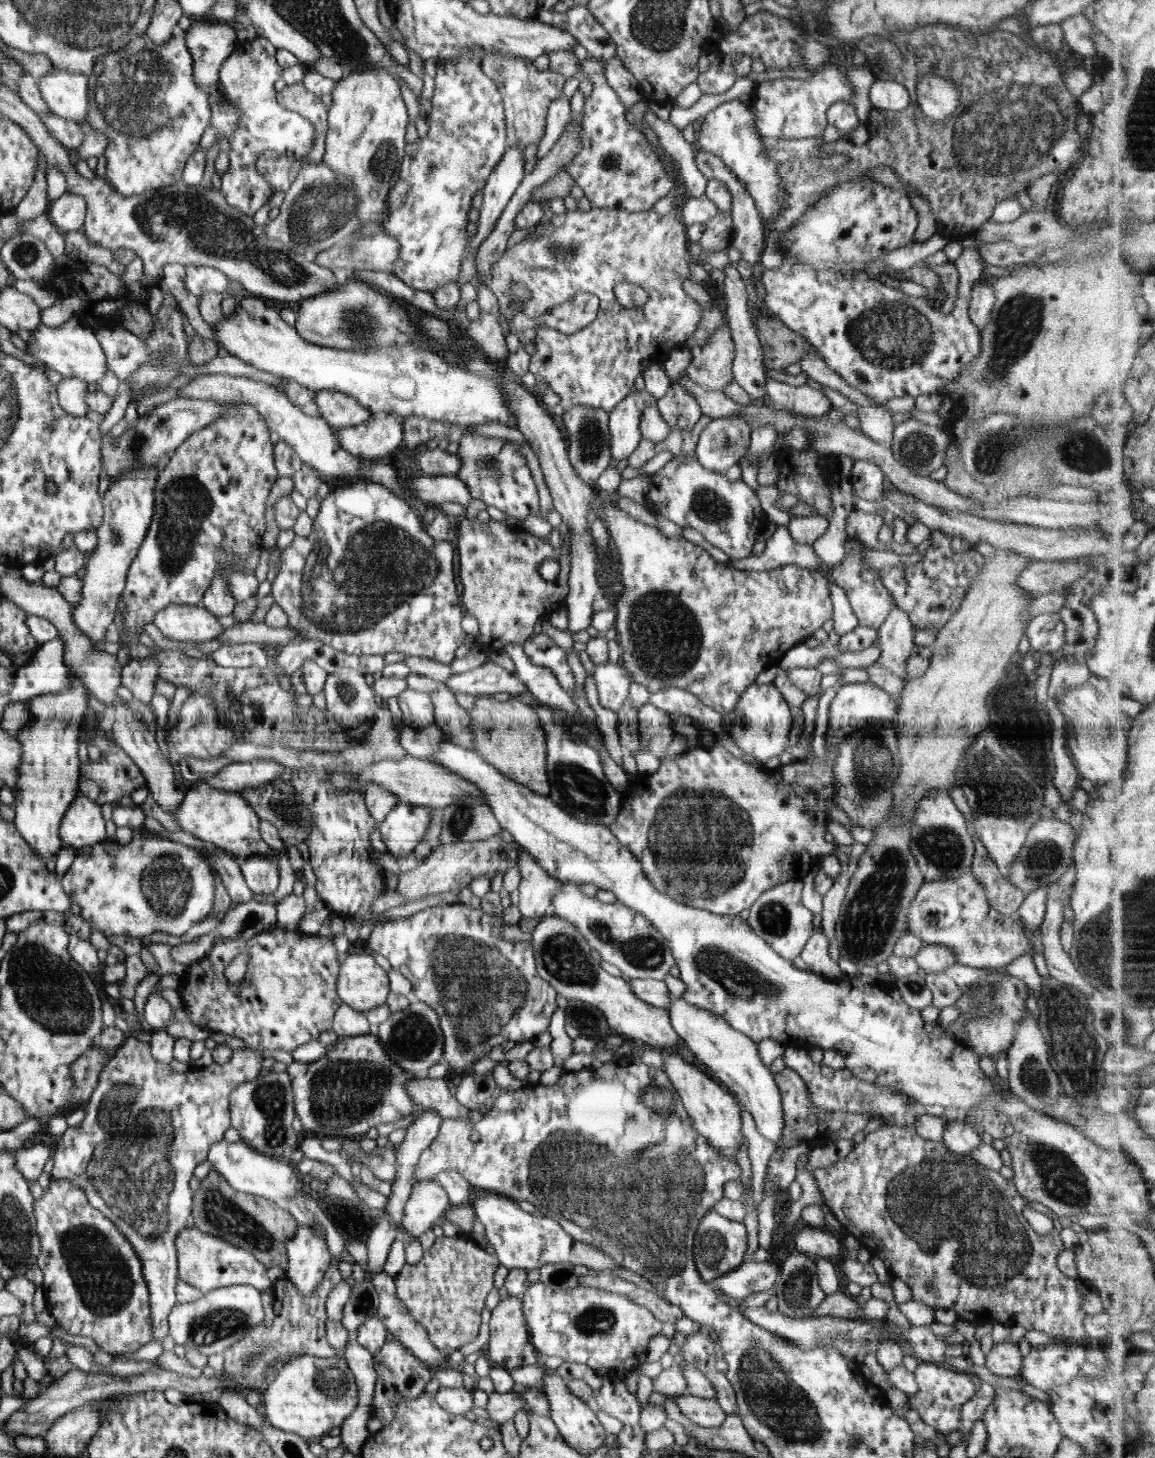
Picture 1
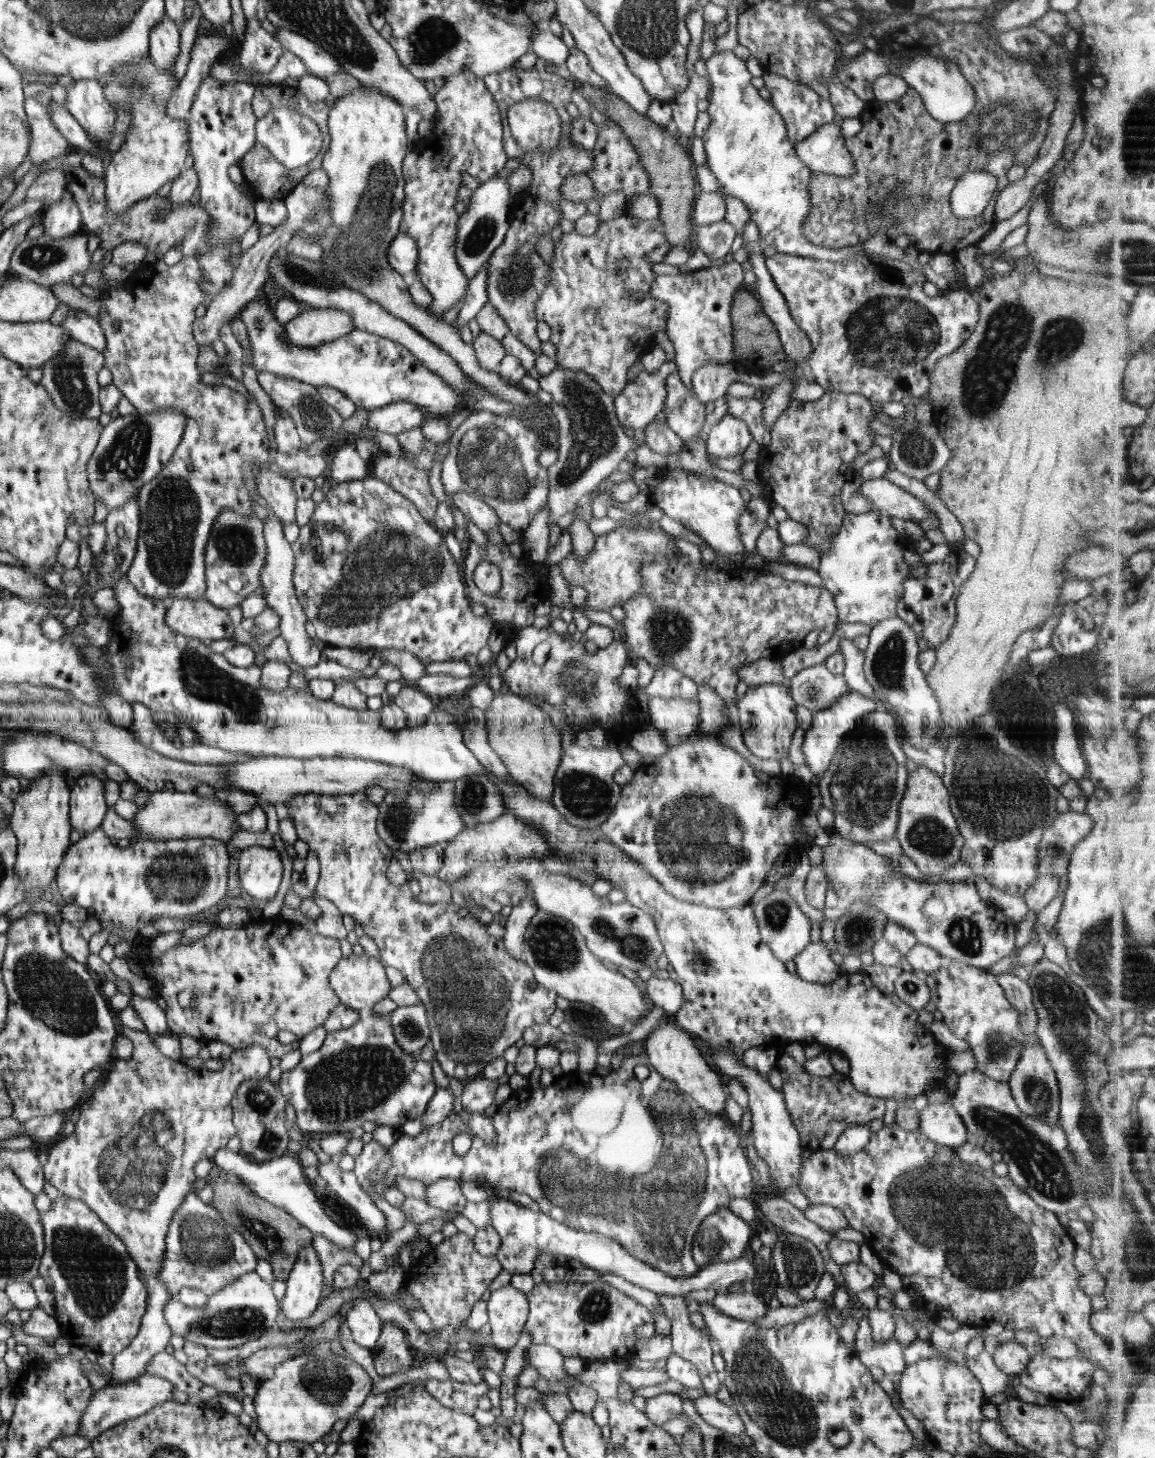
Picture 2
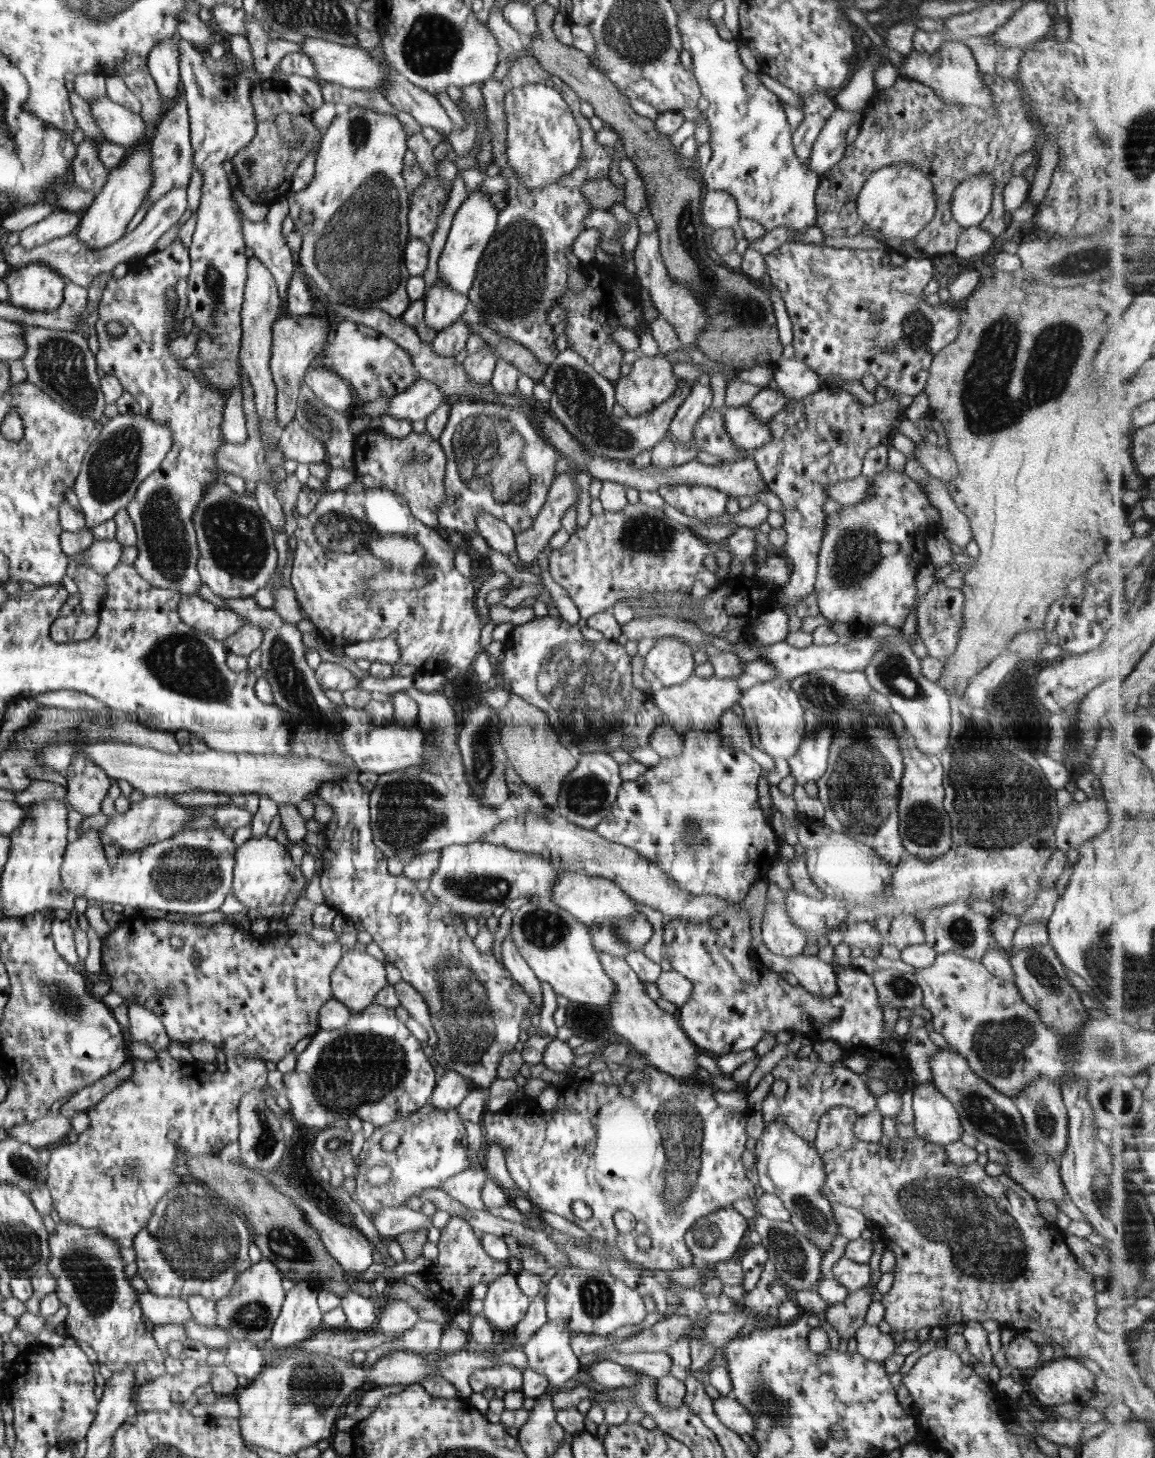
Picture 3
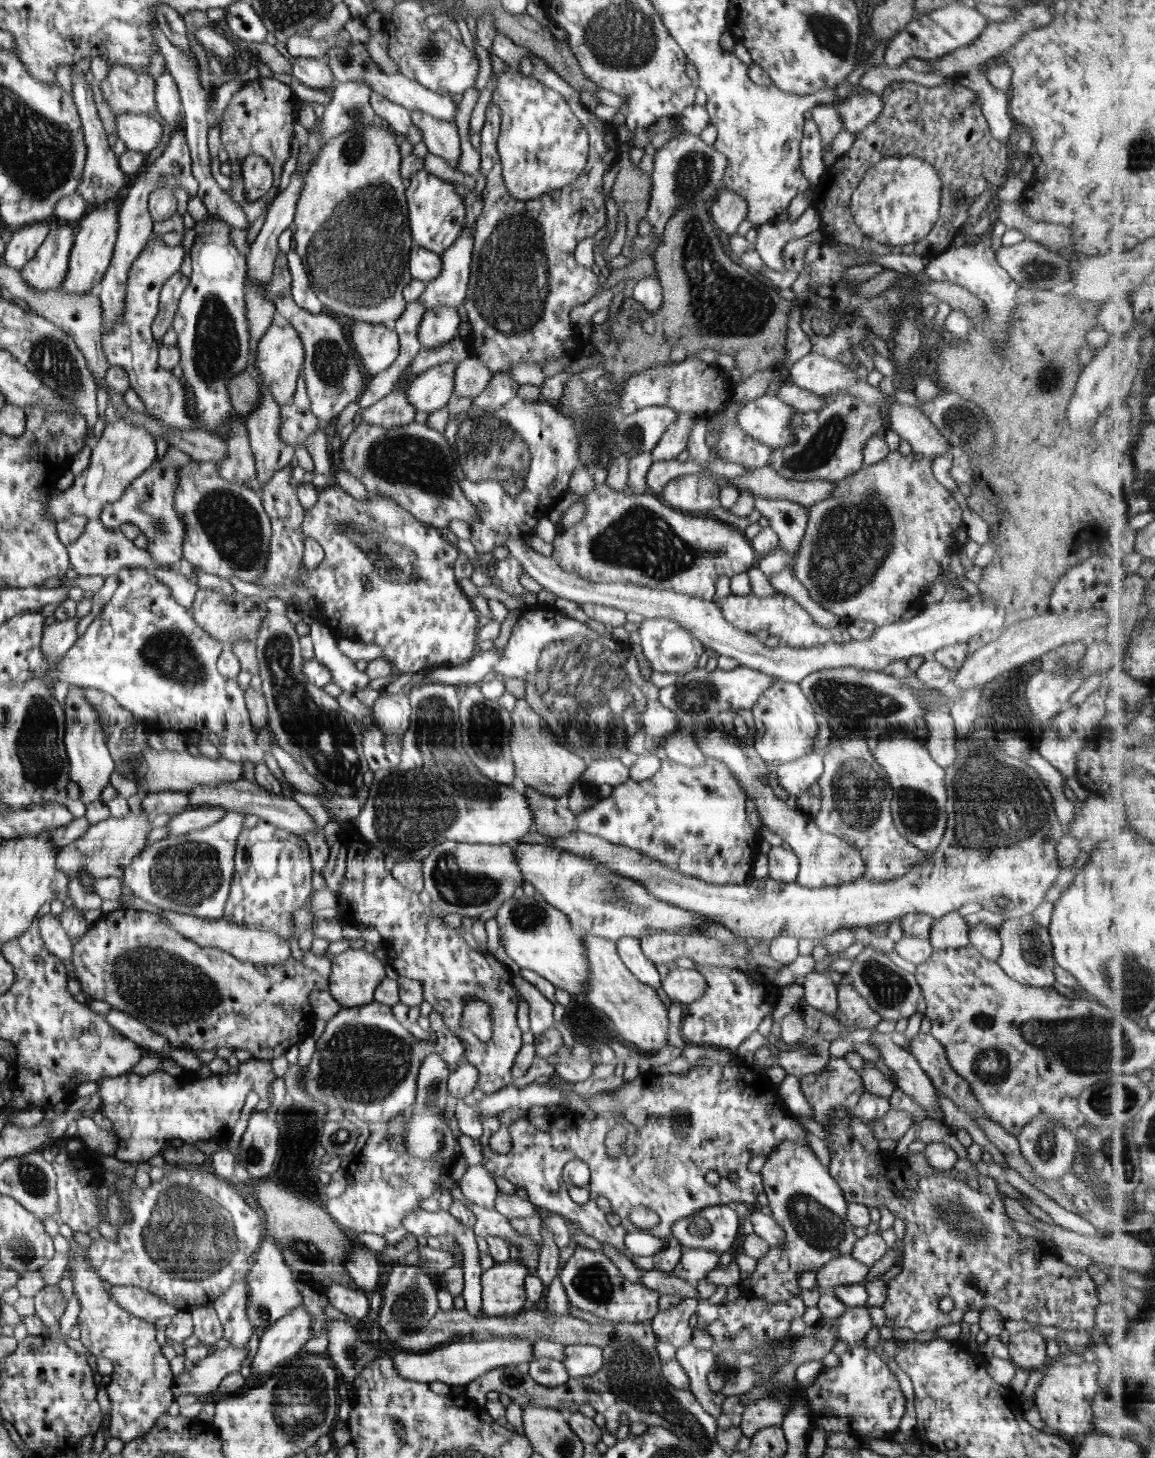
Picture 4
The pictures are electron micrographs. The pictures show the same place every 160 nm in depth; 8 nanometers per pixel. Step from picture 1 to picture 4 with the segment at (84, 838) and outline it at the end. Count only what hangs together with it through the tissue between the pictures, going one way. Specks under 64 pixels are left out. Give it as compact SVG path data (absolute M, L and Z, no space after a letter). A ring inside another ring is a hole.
M78 685L69 687L65 698L65 747L69 755L70 778L81 788L79 798L85 805L92 800L101 798L102 792L108 787L110 774L114 772L114 763L110 758L111 751L105 741L104 727L98 711L85 697L85 688Z

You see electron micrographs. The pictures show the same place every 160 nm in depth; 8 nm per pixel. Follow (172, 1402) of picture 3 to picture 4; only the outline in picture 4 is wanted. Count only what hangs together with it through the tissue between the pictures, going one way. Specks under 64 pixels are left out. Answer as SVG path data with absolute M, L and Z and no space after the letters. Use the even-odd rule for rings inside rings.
M248 1345L244 1348L228 1346L224 1350L211 1348L207 1358L200 1360L192 1370L174 1378L174 1400L180 1395L206 1395L216 1392L220 1382L232 1372L240 1371L248 1358Z

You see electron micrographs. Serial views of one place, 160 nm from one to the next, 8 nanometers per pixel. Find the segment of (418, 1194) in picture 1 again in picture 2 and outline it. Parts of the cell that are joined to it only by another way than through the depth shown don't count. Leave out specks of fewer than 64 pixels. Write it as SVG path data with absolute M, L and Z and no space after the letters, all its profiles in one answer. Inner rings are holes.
M443 1178L426 1185L426 1202L443 1211L461 1213L467 1203L459 1179Z

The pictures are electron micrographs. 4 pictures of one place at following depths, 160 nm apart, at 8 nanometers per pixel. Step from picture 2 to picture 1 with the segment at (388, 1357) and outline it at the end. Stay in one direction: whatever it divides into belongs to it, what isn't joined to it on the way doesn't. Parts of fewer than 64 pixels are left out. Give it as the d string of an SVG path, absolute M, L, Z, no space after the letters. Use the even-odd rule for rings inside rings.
M390 1337L374 1358L373 1368L377 1379L373 1413L385 1427L394 1420L400 1400L418 1400L422 1394L426 1394L425 1387L432 1380L433 1372L431 1367L423 1364L410 1350Z

